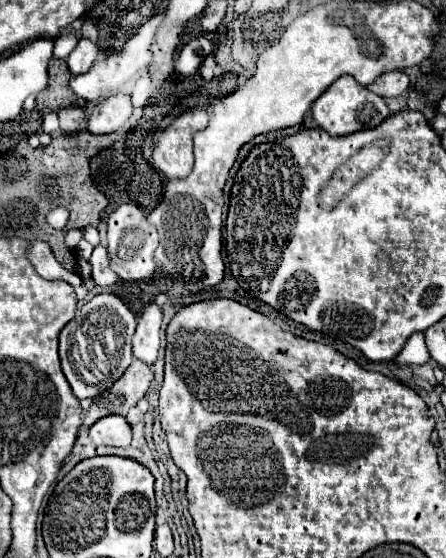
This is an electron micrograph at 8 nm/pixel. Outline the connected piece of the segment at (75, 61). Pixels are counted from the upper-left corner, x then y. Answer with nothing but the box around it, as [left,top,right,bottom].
[66,38,98,76]

